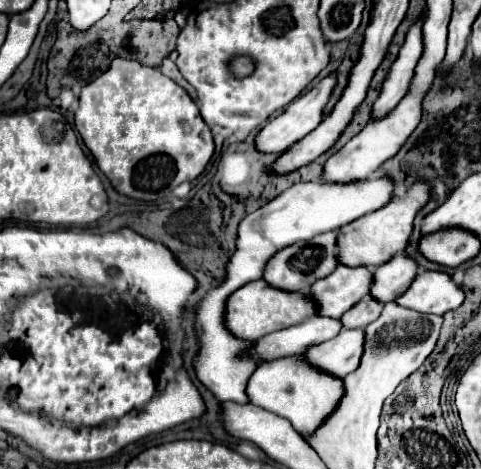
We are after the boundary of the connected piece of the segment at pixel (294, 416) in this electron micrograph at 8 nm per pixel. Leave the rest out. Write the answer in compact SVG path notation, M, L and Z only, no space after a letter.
M287 357L283 361L271 361L271 365L259 365L247 381L247 397L249 403L291 421L291 425L303 435L307 429L315 429L315 425L323 421L323 413L331 413L331 409L335 409L341 387L341 379L327 377L327 373L315 373L305 365L299 365L299 357Z

